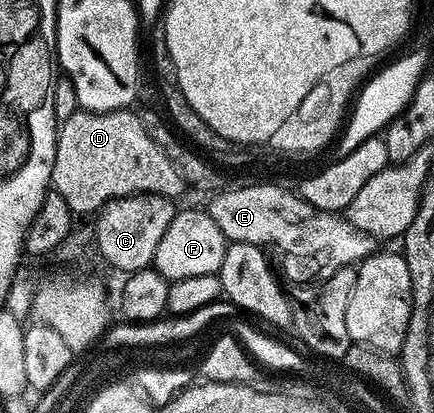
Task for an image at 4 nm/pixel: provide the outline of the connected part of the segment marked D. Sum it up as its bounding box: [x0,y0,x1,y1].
[50,108,188,216]

